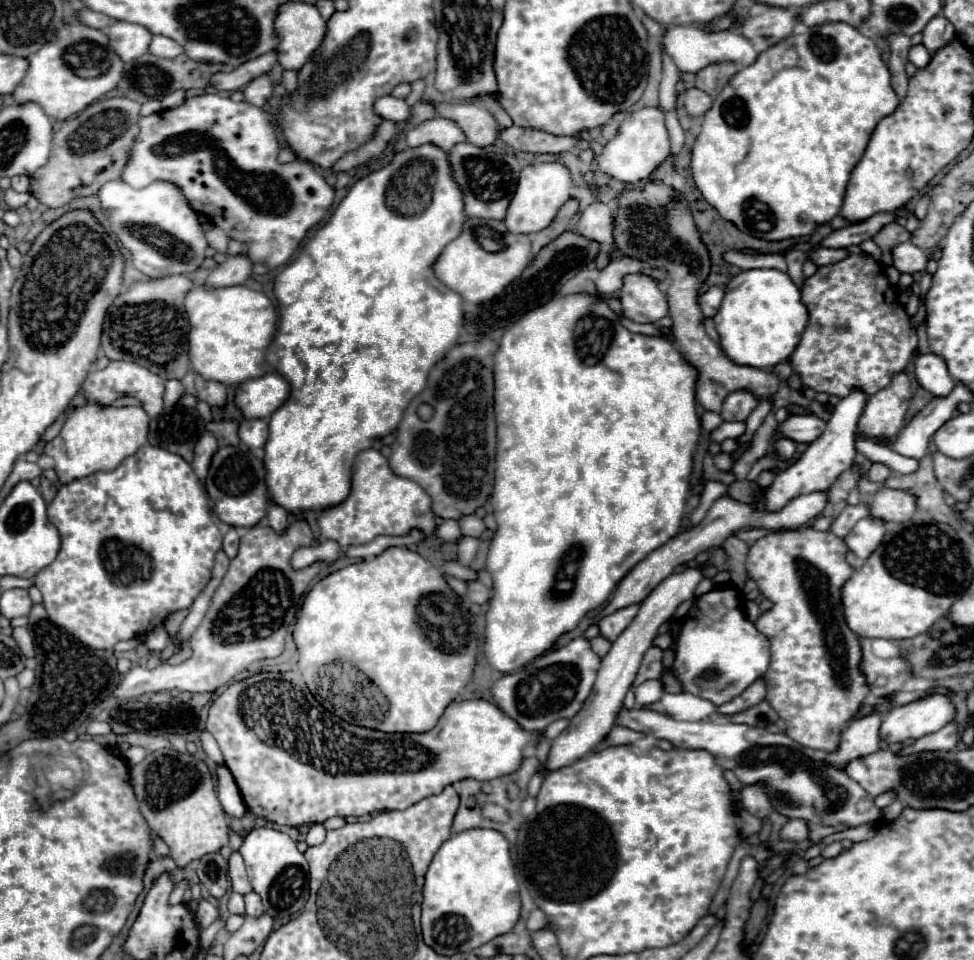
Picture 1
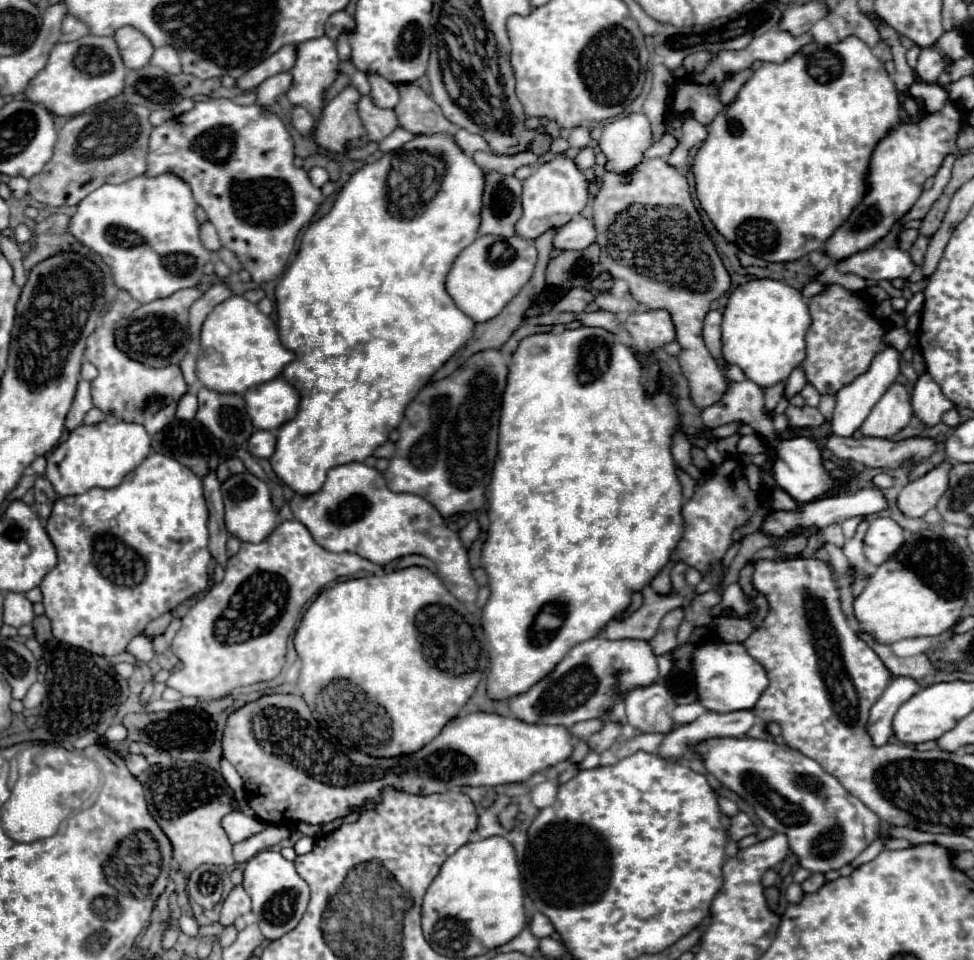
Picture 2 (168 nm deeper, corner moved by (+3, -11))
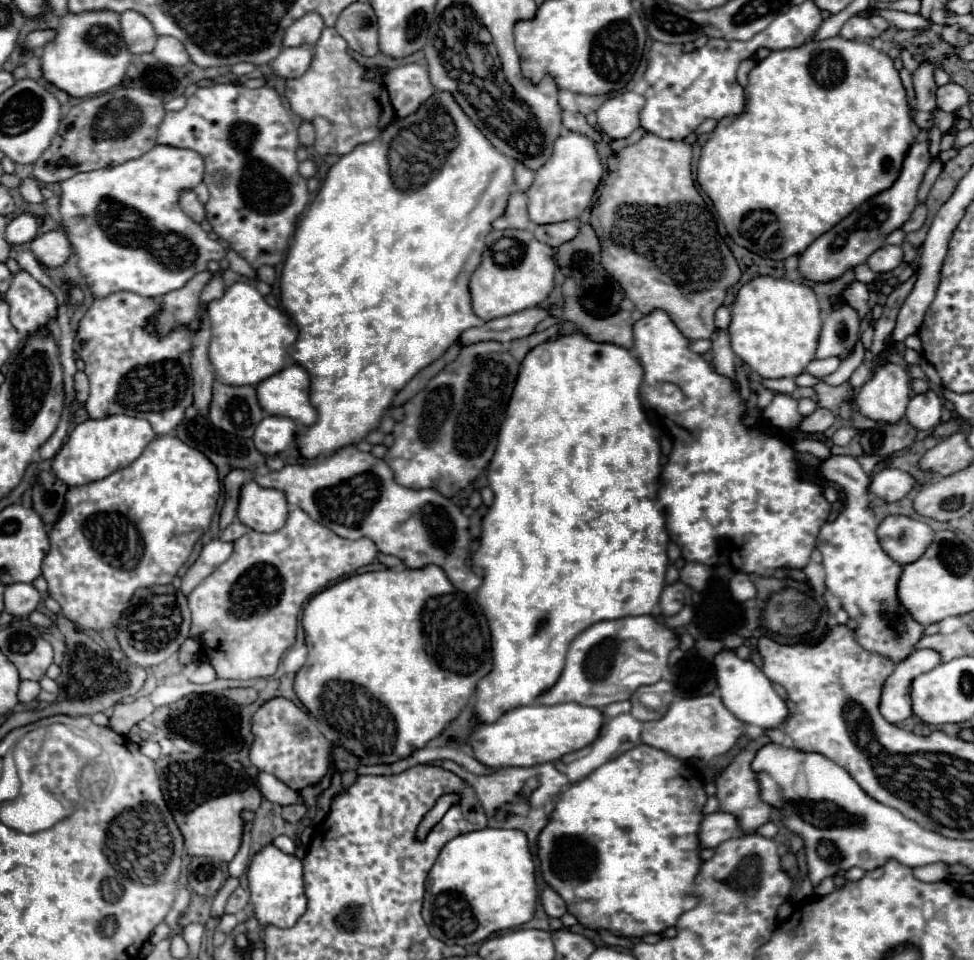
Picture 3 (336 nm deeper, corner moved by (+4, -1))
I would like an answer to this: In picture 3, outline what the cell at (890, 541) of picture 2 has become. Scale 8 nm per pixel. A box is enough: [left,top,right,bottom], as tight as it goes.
[879,515,935,565]

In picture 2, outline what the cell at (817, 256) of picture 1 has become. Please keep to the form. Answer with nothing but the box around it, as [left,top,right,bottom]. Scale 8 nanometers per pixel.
[836,247,914,279]

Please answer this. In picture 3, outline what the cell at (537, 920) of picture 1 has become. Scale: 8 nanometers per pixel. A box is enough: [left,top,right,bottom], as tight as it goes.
[541,887,567,917]

